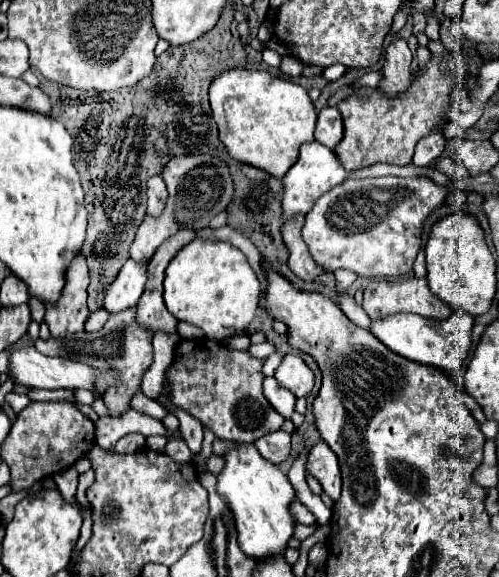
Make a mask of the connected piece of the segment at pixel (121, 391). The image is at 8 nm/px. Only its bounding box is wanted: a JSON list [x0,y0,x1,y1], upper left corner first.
[36,307,152,417]

